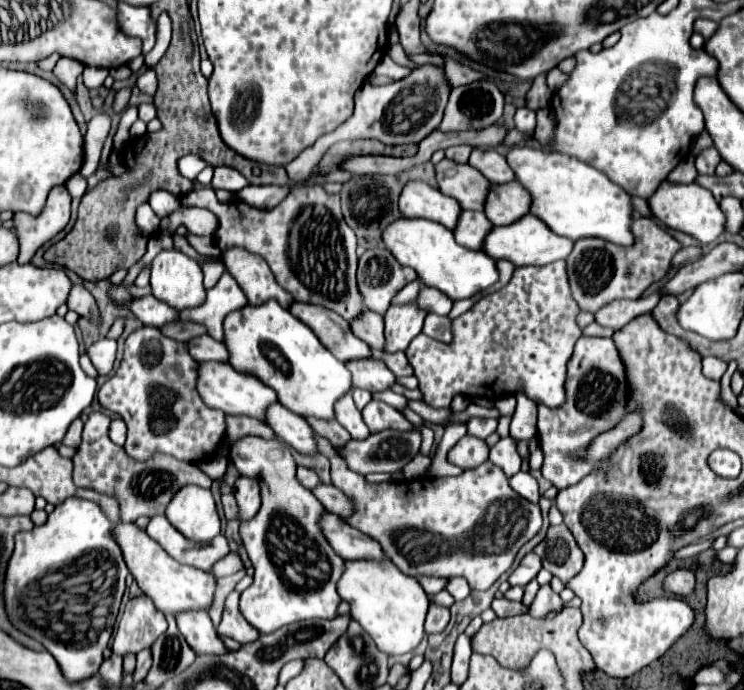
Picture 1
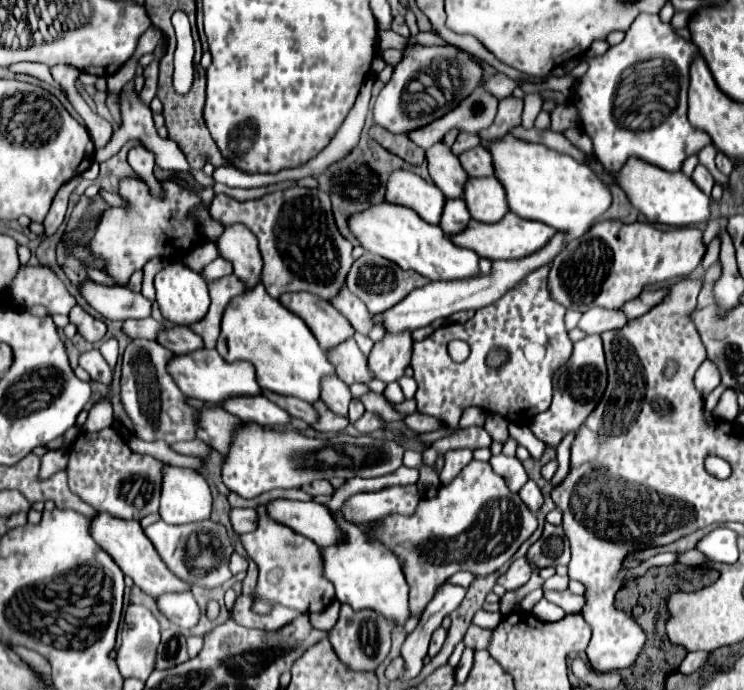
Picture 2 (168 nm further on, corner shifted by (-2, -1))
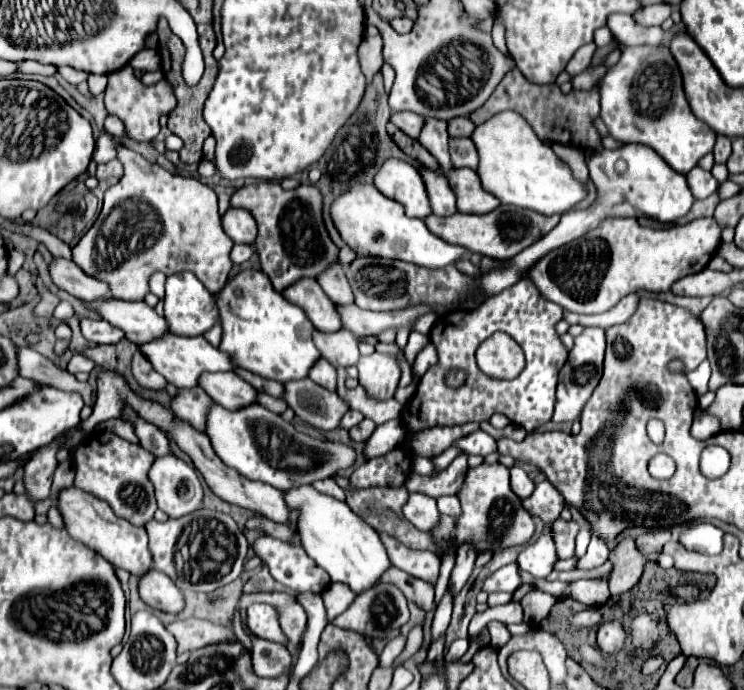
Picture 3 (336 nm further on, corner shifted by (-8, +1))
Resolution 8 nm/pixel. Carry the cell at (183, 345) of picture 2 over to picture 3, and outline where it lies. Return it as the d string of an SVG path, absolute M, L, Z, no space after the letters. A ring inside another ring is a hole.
M109 300L109 302L89 302L89 308L97 310L103 320L121 328L125 336L137 346L159 340L169 332L163 316L159 316L151 306L141 302Z

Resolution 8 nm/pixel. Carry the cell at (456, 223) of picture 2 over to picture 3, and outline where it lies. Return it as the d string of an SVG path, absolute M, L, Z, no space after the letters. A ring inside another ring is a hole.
M421 170L421 176L425 178L425 186L429 188L429 200L433 206L433 214L437 216L457 214L457 198L447 178L431 170Z

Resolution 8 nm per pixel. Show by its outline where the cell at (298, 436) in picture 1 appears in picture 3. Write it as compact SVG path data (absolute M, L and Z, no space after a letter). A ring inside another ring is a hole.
M205 374L201 388L223 408L241 410L257 404L257 390L237 374Z

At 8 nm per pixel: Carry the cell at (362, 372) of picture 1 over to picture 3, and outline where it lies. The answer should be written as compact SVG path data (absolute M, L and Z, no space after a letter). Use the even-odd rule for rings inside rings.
M315 330L313 342L321 356L329 360L335 368L349 368L359 362L359 340L349 330L339 330L337 334L321 334Z

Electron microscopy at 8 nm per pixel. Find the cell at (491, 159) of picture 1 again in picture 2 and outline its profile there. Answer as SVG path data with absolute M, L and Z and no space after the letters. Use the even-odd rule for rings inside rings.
M483 146L471 148L471 152L461 152L459 162L469 176L493 176L491 154Z

